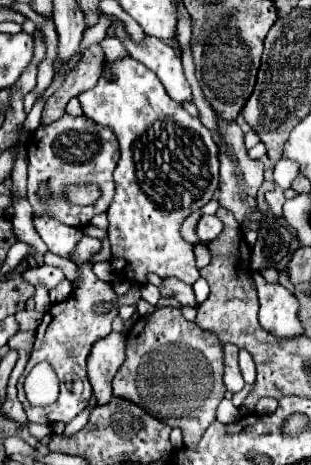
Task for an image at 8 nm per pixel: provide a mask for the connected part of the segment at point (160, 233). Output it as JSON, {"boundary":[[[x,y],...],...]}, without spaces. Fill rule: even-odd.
{"boundary":[[[124,58],[106,64],[112,70],[112,80],[100,78],[92,90],[86,90],[78,96],[78,102],[92,122],[112,128],[120,144],[120,160],[114,170],[116,194],[108,208],[108,238],[112,244],[112,268],[130,282],[144,284],[146,274],[154,272],[160,278],[174,276],[186,284],[194,284],[200,278],[194,260],[194,246],[180,236],[180,226],[186,216],[194,210],[200,210],[208,200],[214,198],[218,188],[218,144],[212,138],[212,132],[202,126],[198,118],[192,118],[180,104],[176,104],[160,80],[134,58]]]}

